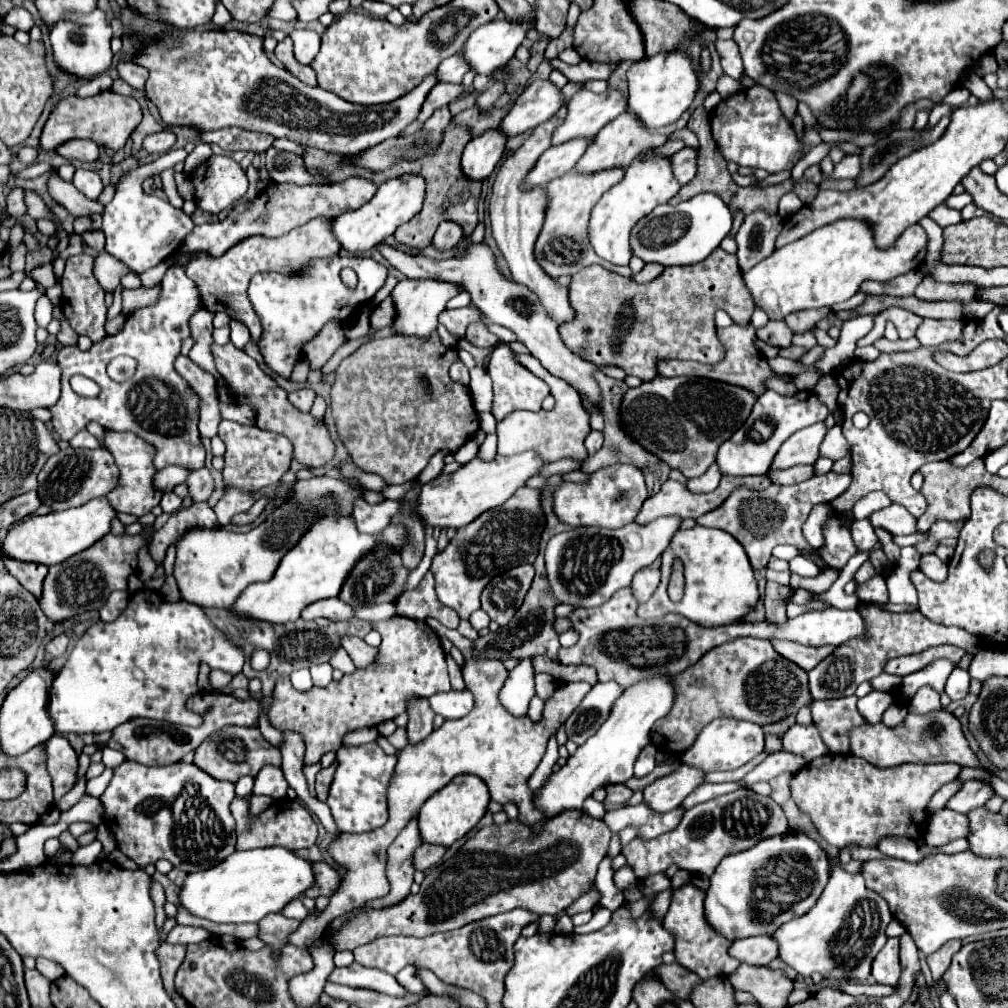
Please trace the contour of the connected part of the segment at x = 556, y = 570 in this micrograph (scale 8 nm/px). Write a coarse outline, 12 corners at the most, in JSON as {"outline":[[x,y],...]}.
{"outline":[[681,518],[555,534],[553,598],[601,606],[665,552]]}

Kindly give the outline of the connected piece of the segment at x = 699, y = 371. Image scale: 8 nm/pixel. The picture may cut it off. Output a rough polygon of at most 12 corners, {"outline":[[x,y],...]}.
{"outline":[[717,328],[717,364],[659,360],[661,376],[703,376],[761,396],[775,374],[755,348],[755,328]]}

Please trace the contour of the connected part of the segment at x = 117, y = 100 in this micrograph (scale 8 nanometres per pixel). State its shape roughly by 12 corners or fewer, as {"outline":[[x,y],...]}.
{"outline":[[69,96],[39,138],[55,150],[89,138],[119,150],[143,118],[133,96]]}

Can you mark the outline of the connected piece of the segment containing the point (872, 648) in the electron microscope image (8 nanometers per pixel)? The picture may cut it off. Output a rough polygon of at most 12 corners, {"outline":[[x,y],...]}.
{"outline":[[859,604],[865,636],[839,644],[809,672],[813,700],[853,696],[889,658],[957,644],[963,628],[921,612]]}

